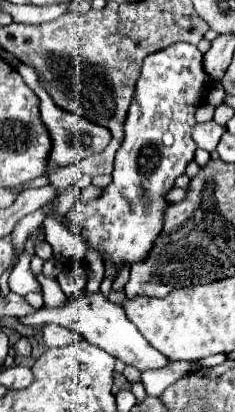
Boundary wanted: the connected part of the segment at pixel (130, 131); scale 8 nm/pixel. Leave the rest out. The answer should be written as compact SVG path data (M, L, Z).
M172 44L166 50L158 50L144 58L142 74L136 84L136 92L130 104L130 112L124 122L124 142L116 152L112 182L102 190L96 200L76 202L66 216L66 228L82 238L88 248L96 250L102 262L110 262L116 272L122 266L132 266L136 262L144 262L164 228L164 212L172 204L164 198L166 192L174 188L174 180L184 174L186 166L194 160L196 144L192 142L190 130L196 124L194 112L202 104L202 94L210 88L212 80L200 68L200 50L192 44Z

